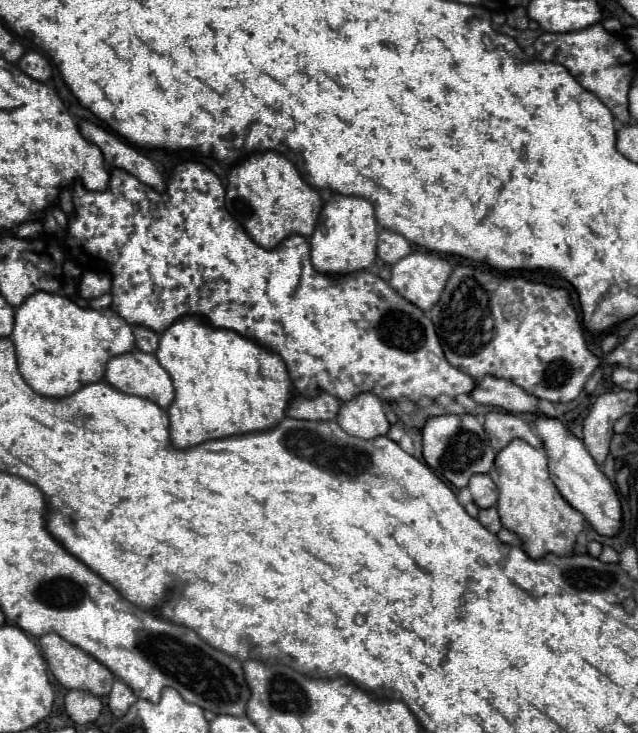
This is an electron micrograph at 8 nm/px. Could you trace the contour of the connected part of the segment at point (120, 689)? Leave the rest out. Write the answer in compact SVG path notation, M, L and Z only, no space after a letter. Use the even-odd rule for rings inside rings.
M115 679L113 689L111 689L111 693L109 693L109 707L111 707L113 715L115 715L115 717L125 715L125 711L127 711L135 701L137 701L137 697L135 697L133 689L131 689L127 683L123 683L121 679Z

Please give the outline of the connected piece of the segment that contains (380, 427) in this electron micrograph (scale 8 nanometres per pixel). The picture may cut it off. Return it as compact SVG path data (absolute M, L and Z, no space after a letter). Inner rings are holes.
M369 391L341 403L335 421L343 431L361 439L375 439L377 435L387 435L389 431L389 421L381 407L381 399Z

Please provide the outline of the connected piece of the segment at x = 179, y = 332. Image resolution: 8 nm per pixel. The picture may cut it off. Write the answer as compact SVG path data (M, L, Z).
M185 315L161 333L155 357L169 373L175 387L175 399L167 413L171 421L171 441L177 449L193 447L205 439L221 439L225 435L241 435L245 431L265 431L265 427L275 427L285 417L289 395L293 395L293 385L289 381L285 363L277 353L239 335L237 331L217 329L201 315Z

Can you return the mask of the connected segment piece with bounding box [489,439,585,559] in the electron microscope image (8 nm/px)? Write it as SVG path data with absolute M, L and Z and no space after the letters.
M513 439L507 447L503 447L497 457L495 457L495 467L493 471L489 473L499 489L499 499L497 499L497 511L499 511L499 517L501 517L501 523L505 529L517 533L523 541L523 547L525 547L525 553L527 555L533 555L533 559L541 559L543 555L547 553L555 553L555 555L569 555L573 551L573 545L575 545L575 539L577 535L583 531L583 515L573 509L563 497L561 493L557 491L555 483L551 481L549 477L549 471L547 471L547 457L541 449L537 447L531 447L527 441L521 441L521 439Z

